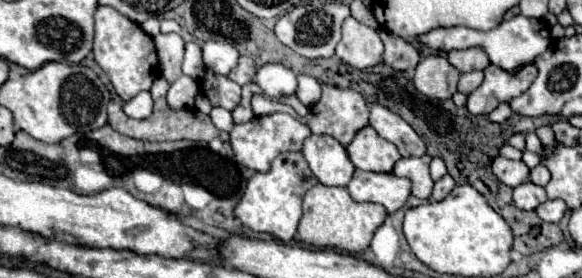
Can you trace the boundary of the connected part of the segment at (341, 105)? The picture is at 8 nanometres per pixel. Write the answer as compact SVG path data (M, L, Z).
M322 84L322 98L320 102L316 102L308 116L300 118L300 122L304 122L314 134L330 134L334 136L342 146L348 146L350 140L354 138L354 134L358 130L362 130L366 124L368 124L368 106L366 106L366 100L360 92L352 90L352 88L338 88L334 84Z

